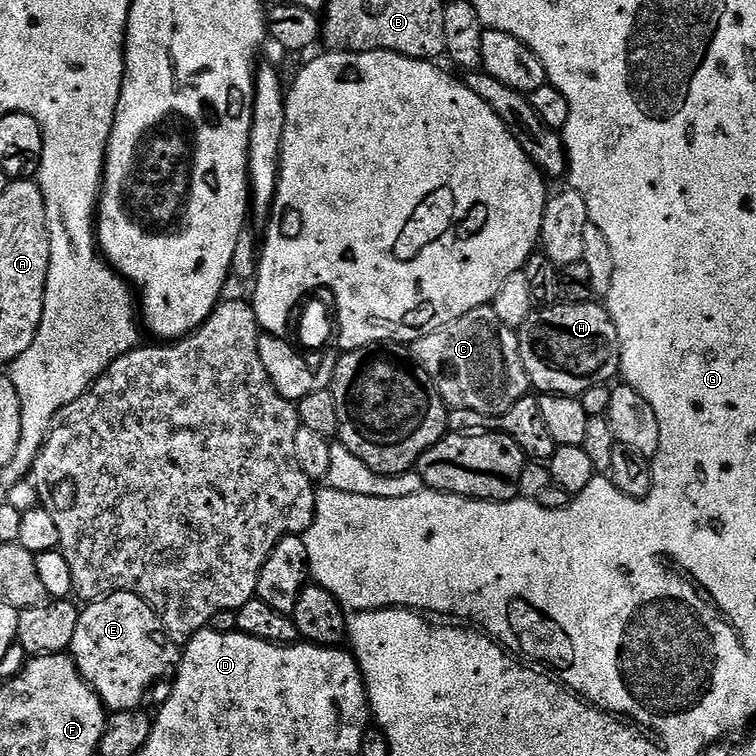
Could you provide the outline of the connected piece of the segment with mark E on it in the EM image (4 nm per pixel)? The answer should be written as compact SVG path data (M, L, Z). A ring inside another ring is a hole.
M112 592L102 600L91 601L81 611L70 655L85 682L99 694L105 709L112 712L135 712L143 709L144 699L151 694L152 688L158 687L163 680L171 681L178 667L178 648L165 632L164 621L142 597L129 592Z

